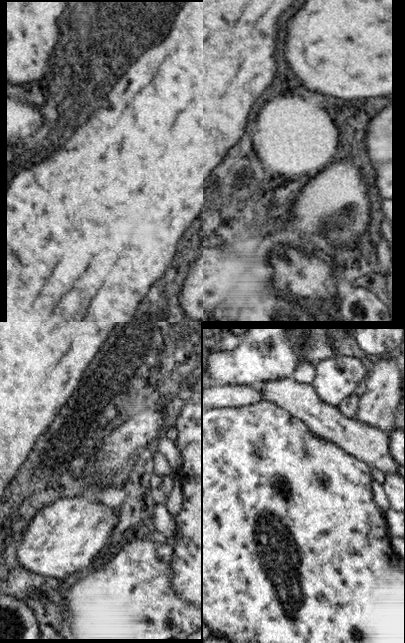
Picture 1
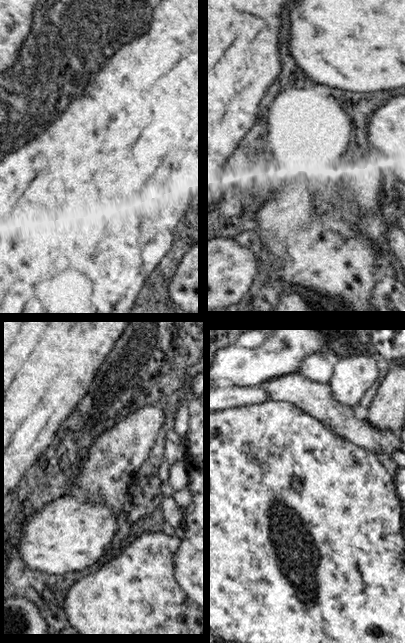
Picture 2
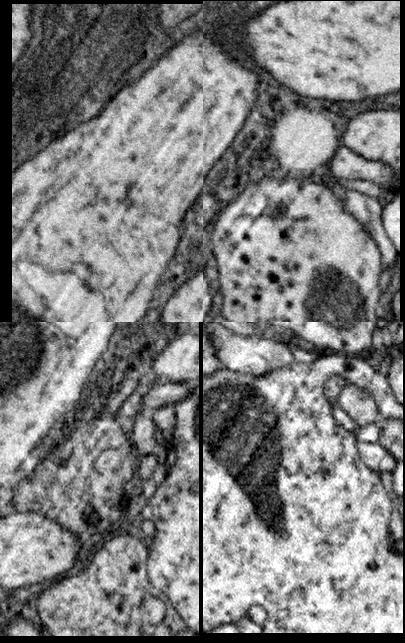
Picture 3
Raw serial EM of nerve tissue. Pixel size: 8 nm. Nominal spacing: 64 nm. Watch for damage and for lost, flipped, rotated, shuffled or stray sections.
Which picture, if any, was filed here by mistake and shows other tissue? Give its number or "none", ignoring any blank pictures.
none

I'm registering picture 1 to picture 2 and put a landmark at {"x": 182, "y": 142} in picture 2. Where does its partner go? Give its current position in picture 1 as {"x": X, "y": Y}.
{"x": 201, "y": 151}

